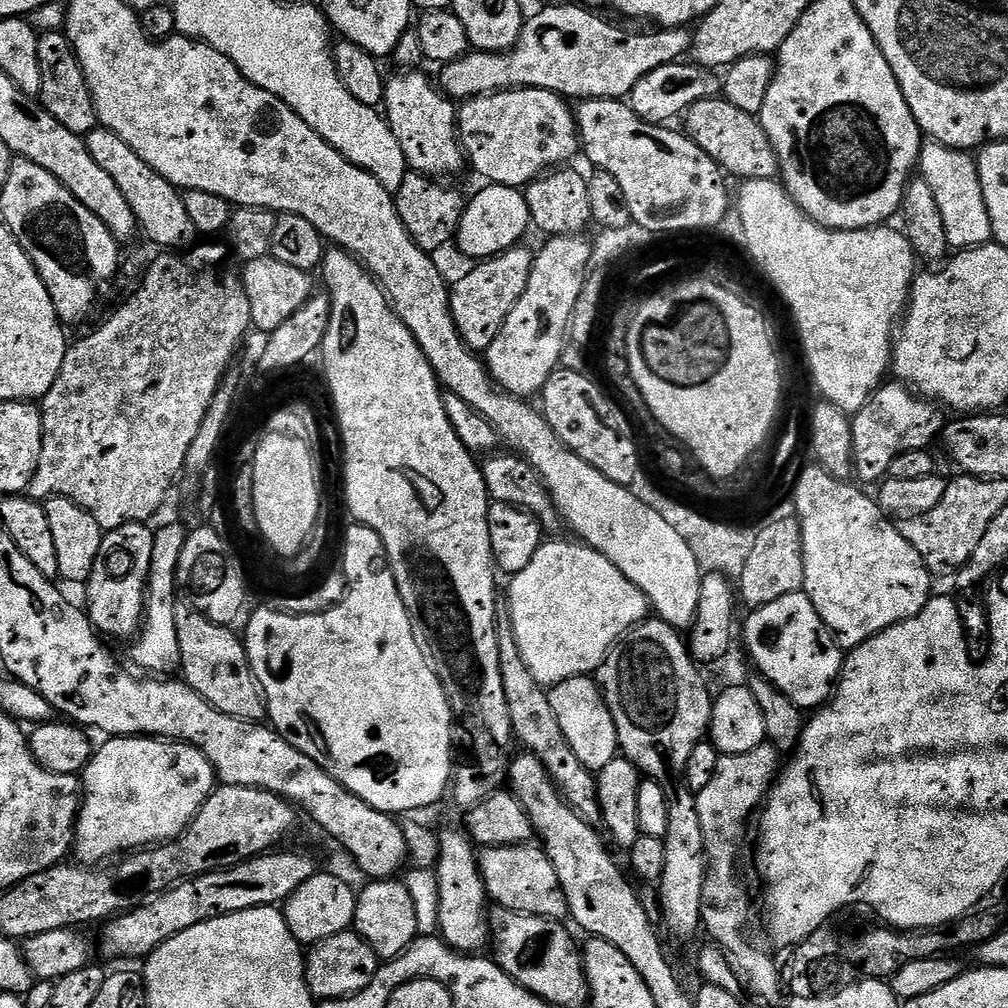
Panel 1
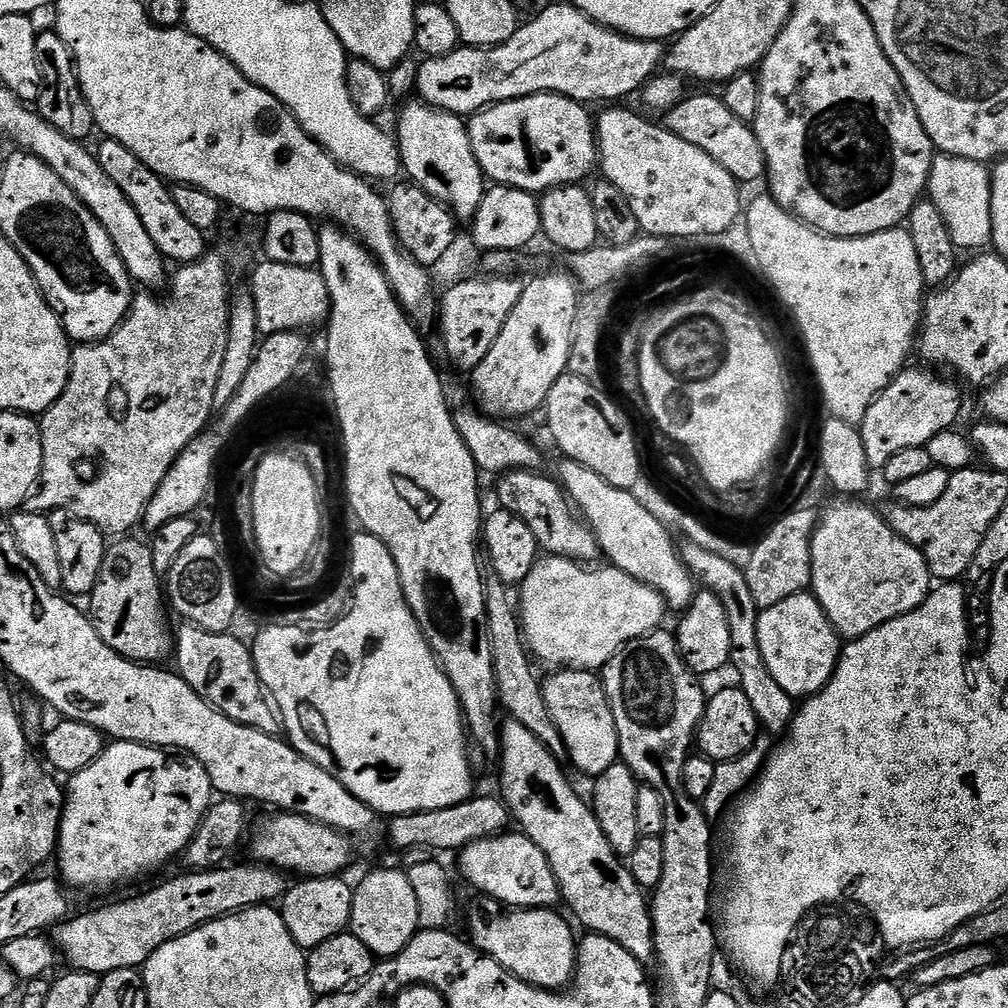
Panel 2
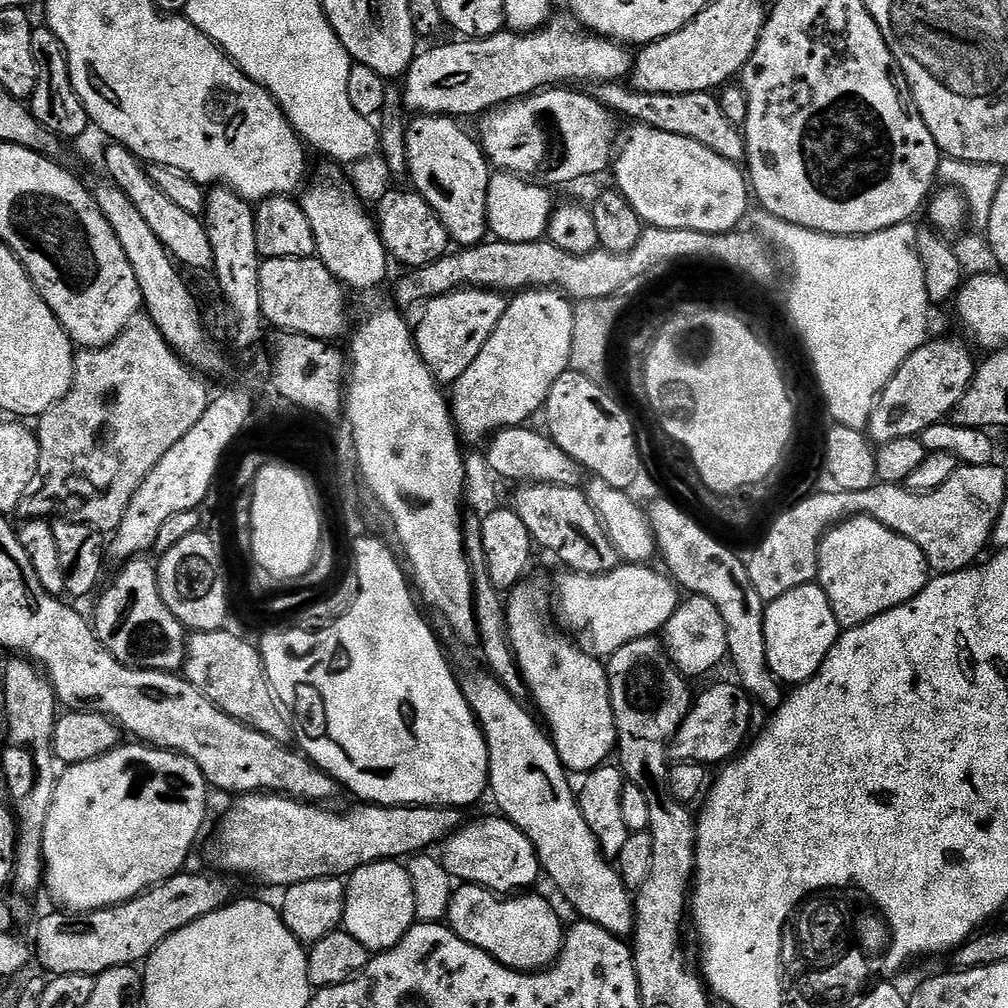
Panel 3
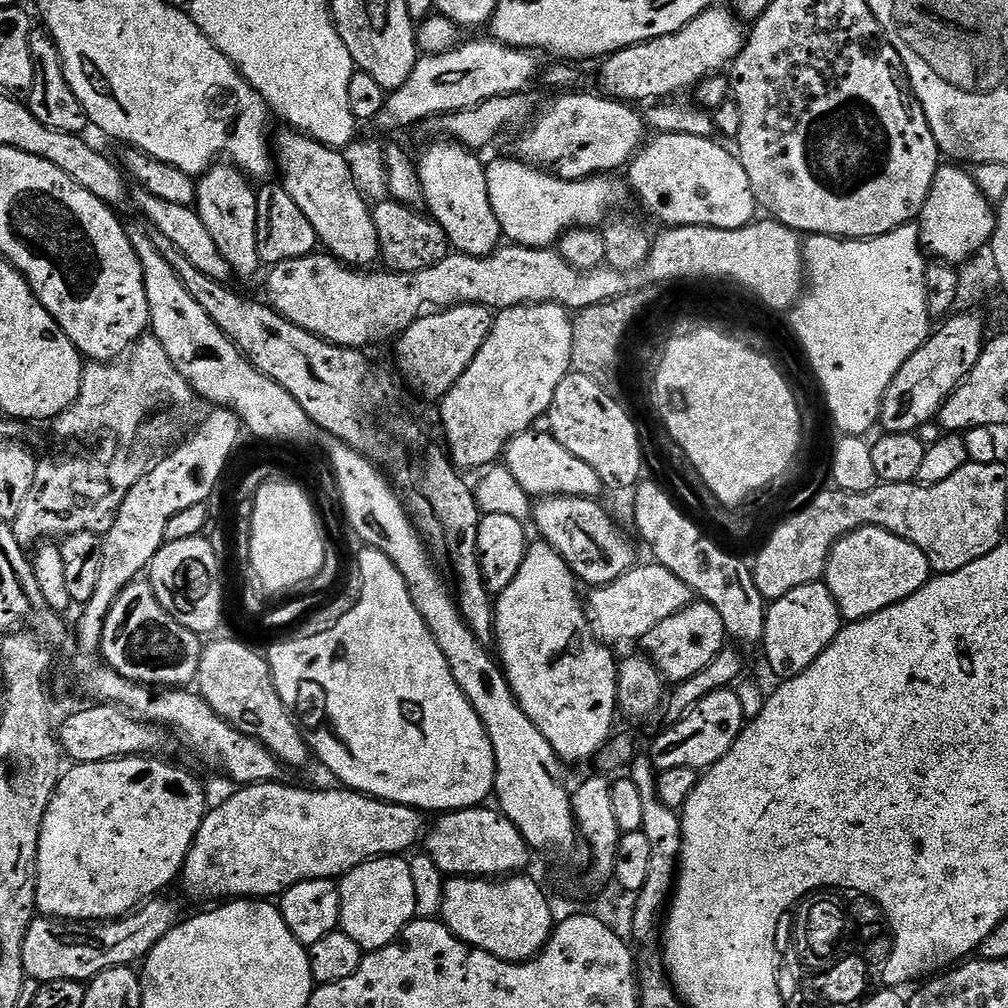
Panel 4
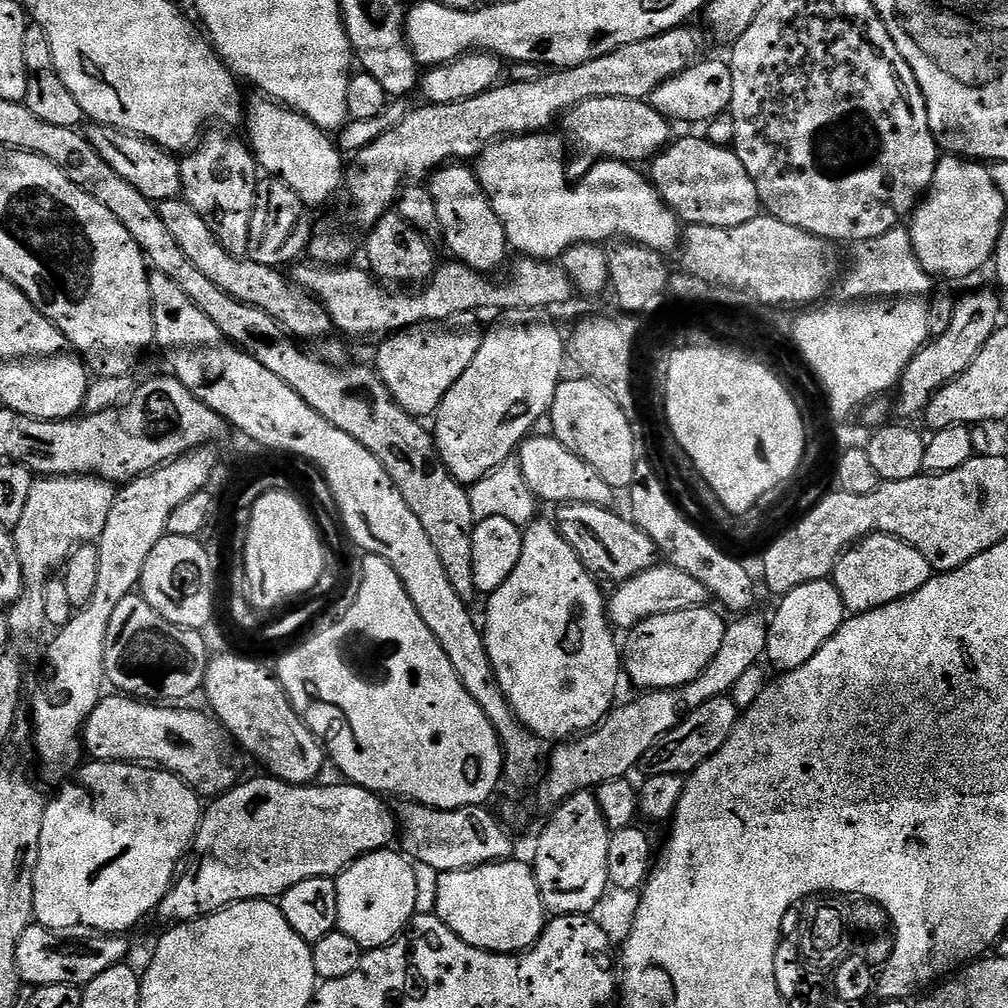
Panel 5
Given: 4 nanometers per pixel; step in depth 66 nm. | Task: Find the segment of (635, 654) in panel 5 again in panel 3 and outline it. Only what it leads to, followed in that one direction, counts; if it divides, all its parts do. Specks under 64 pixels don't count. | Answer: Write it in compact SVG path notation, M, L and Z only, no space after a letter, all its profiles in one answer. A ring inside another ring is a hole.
M689 595L681 599L676 613L666 622L662 633L662 647L667 652L670 662L685 678L704 676L712 672L720 663L725 663L728 655L726 642L726 622L718 614L718 606L710 598Z

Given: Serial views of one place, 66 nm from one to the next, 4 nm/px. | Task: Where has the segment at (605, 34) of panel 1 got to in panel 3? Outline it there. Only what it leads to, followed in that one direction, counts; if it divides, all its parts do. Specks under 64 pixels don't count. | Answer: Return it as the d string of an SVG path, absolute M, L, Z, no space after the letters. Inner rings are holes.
M557 18L549 19L548 23L542 28L537 28L535 32L519 33L511 30L499 32L497 36L490 37L489 40L470 40L467 38L457 39L457 44L440 44L428 46L428 48L419 53L412 65L408 68L406 75L403 77L402 83L404 86L404 107L409 113L423 114L426 116L446 116L449 118L464 118L460 116L476 116L487 114L509 102L515 102L525 96L533 95L541 90L547 90L553 86L591 86L593 84L611 84L627 79L631 75L632 62L634 59L633 53L623 43L615 40L603 39L587 30L581 30L571 19L556 20Z

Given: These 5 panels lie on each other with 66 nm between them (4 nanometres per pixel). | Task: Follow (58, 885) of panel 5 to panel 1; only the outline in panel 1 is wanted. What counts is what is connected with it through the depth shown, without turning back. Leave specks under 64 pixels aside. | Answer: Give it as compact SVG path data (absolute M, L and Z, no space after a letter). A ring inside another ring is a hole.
M117 736L103 741L105 744L95 749L92 759L85 766L82 773L82 803L80 805L80 815L76 817L76 834L74 837L74 856L77 856L79 863L84 866L99 866L121 854L143 850L149 846L157 844L167 844L169 840L174 840L181 836L189 824L198 813L200 808L208 801L208 796L218 784L216 769L194 745L187 742L169 742L163 738L149 738L146 736Z

